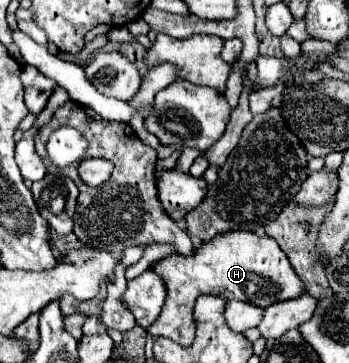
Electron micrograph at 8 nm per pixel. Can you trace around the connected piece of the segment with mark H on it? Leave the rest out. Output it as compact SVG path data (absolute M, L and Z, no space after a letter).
M246 230L222 232L222 234L214 236L208 242L200 242L200 246L196 246L190 256L174 252L174 254L154 262L150 266L150 270L154 270L162 278L162 282L166 286L166 300L164 300L164 306L162 306L162 312L160 312L158 320L152 326L148 326L146 332L150 336L170 338L170 340L178 342L180 346L190 346L194 342L196 326L192 324L192 308L194 308L194 302L200 294L220 294L226 300L242 300L242 302L250 300L250 304L256 304L260 308L268 308L274 302L298 298L300 294L304 294L302 280L298 278L298 274L290 266L286 254L278 246L278 242L274 242L274 238L270 238L270 236L258 236L258 234L246 232Z

